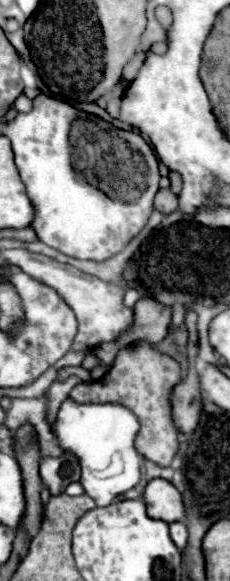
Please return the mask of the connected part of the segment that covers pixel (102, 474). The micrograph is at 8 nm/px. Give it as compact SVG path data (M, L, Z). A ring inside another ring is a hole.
M67 398L57 412L51 432L63 452L71 452L79 458L79 482L85 488L85 494L91 496L97 506L109 506L119 494L125 494L137 486L141 478L141 456L135 450L139 420L127 406L117 402L79 404Z

